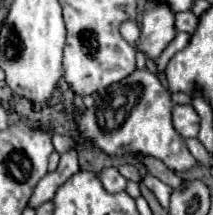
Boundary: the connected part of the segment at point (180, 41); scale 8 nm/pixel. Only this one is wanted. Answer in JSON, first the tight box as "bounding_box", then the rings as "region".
{"bounding_box":[156,32,190,72],"region":[[[178,32],[178,34],[176,34],[176,38],[166,46],[166,50],[164,50],[164,52],[160,54],[160,58],[156,60],[158,72],[164,72],[164,70],[166,70],[168,60],[170,60],[178,50],[182,50],[182,48],[188,44],[188,40],[190,40],[190,34],[188,34],[188,32]]]}

